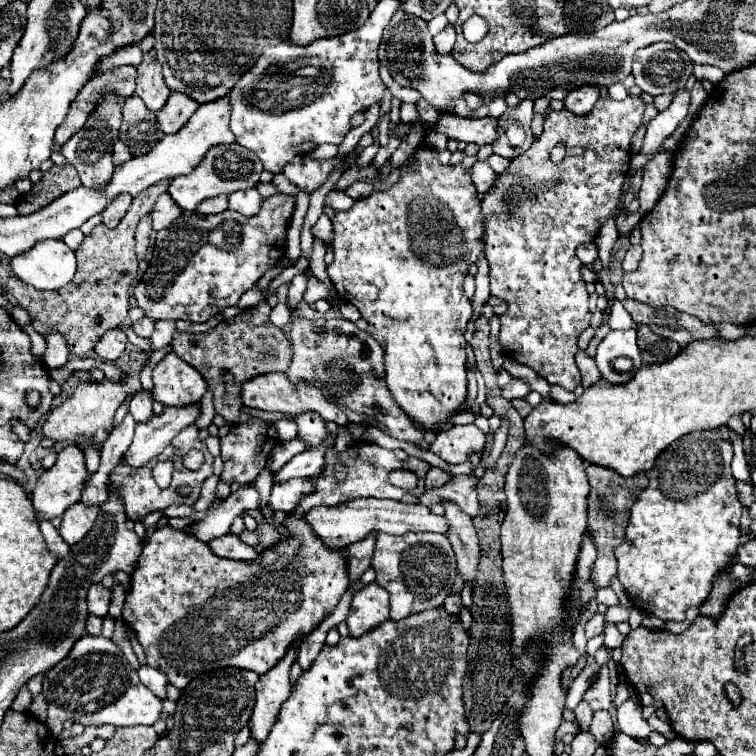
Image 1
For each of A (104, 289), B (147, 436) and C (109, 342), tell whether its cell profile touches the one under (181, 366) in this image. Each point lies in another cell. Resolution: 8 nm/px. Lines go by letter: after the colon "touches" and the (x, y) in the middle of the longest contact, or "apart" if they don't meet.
A: apart
B: touches (181, 406)
C: apart

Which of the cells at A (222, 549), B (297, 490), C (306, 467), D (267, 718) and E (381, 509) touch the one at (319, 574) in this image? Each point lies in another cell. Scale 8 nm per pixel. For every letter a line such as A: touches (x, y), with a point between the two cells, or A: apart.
A: touches (232, 558)
B: touches (304, 495)
C: touches (322, 464)
D: touches (279, 659)
E: touches (334, 506)

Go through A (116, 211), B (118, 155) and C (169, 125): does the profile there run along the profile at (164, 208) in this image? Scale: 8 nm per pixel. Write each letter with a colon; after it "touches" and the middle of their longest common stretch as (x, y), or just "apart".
A: apart
B: apart
C: apart

